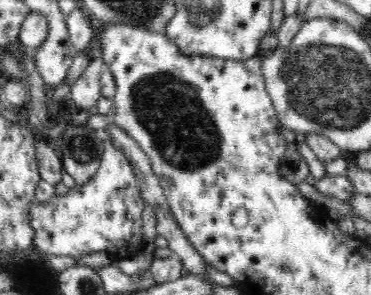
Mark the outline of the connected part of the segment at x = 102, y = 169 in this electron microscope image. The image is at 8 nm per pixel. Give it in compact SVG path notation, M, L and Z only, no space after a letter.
M103 141L100 165L97 173L87 183L75 184L65 195L55 195L49 202L39 203L34 200L28 209L31 228L35 232L34 245L40 252L51 255L69 255L78 258L87 253L107 253L113 259L133 259L147 247L143 240L142 215L146 203L141 198L139 180L125 157L125 154L112 144Z

